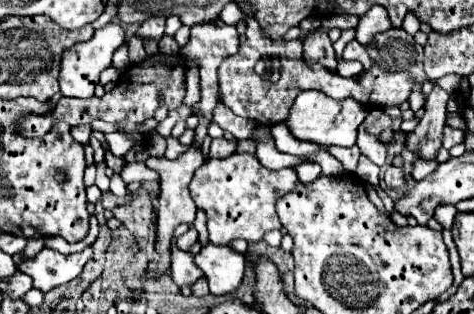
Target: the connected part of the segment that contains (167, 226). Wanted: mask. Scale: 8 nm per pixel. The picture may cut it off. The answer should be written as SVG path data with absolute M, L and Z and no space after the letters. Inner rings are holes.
M191 145L185 153L181 153L177 159L165 159L165 157L149 157L145 161L149 169L155 169L159 173L159 183L161 183L161 193L159 193L159 205L157 205L157 253L161 255L159 265L157 265L157 275L169 271L169 245L173 239L173 229L181 223L191 225L195 221L195 211L197 205L189 195L189 181L191 173L203 165L203 149L197 145Z

